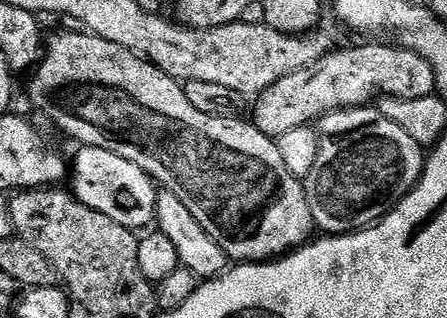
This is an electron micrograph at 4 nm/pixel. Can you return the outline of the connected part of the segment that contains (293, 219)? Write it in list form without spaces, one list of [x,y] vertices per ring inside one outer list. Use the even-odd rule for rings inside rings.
[[[63,30],[60,34],[55,34],[52,38],[50,35],[46,39],[45,49],[37,65],[30,71],[29,77],[31,79],[27,82],[28,100],[57,129],[64,130],[69,137],[76,138],[79,144],[83,146],[101,148],[105,152],[113,152],[117,156],[129,160],[129,164],[137,164],[137,168],[144,170],[151,177],[152,182],[158,184],[164,190],[173,192],[173,196],[177,196],[177,200],[181,200],[181,204],[185,204],[185,208],[189,208],[189,212],[193,212],[193,220],[197,220],[197,224],[201,224],[201,228],[209,234],[214,242],[221,246],[232,263],[270,262],[291,253],[293,250],[298,250],[300,246],[306,246],[308,242],[312,241],[313,233],[311,234],[311,230],[316,229],[316,224],[309,212],[309,202],[303,191],[302,181],[294,178],[289,170],[285,168],[285,162],[281,160],[281,152],[276,139],[270,138],[267,134],[262,134],[256,126],[250,121],[245,122],[246,120],[242,117],[222,118],[221,116],[209,116],[203,112],[197,112],[197,109],[193,108],[189,104],[189,100],[186,99],[184,87],[176,79],[158,70],[153,63],[146,62],[144,58],[138,58],[133,52],[129,52],[109,40],[98,38],[93,33],[75,30]]]

